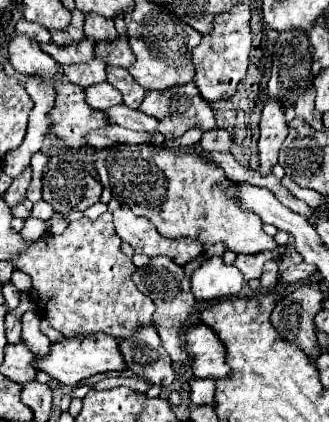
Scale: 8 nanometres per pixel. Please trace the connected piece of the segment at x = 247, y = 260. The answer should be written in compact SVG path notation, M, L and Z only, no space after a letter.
M280 245L278 249L274 249L272 253L258 253L258 255L238 255L234 265L244 273L246 281L250 279L260 279L262 275L262 267L266 261L276 259L280 253L284 253L284 245Z

